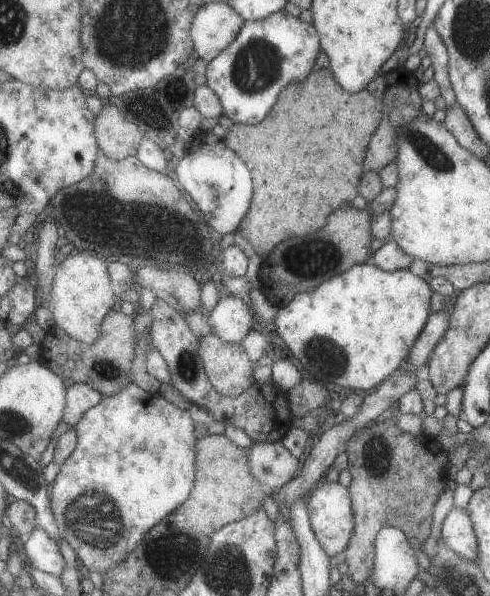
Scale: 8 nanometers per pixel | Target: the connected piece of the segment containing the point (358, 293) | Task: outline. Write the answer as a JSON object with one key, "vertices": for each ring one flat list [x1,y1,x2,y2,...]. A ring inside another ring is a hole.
{"vertices":[[369,262,355,264,342,274,321,282,316,288,296,293,287,306,277,310,271,330,282,338,292,356,302,364,302,368,304,368,312,378,316,378,316,380,320,380,320,382,332,382,332,384,338,384,338,386,346,386,346,388,352,388,352,390,370,390,370,388,374,388,376,384,380,384,391,372,394,372,406,362,414,341,417,339,424,323,429,317,430,296,432,296,432,291,427,282,419,276,412,274,408,269,398,269,387,272,377,266,371,265]]}

